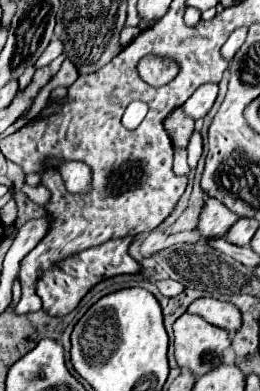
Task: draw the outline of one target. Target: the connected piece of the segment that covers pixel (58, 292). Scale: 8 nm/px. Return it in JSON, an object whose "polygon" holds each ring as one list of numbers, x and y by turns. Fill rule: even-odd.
{"polygon":[[129,236,109,240,101,246,95,246,95,248,89,248,85,252,79,252,75,256,69,256,63,262,59,262,53,270,45,272,37,282,37,294,43,300,43,310,49,312,51,316,65,316,79,304,79,300,97,282,101,282,105,278,111,278,111,276,117,276,117,274,135,274,135,272,139,272,141,270,139,262,135,262,127,252,131,242,133,242,133,238,129,238]]}

